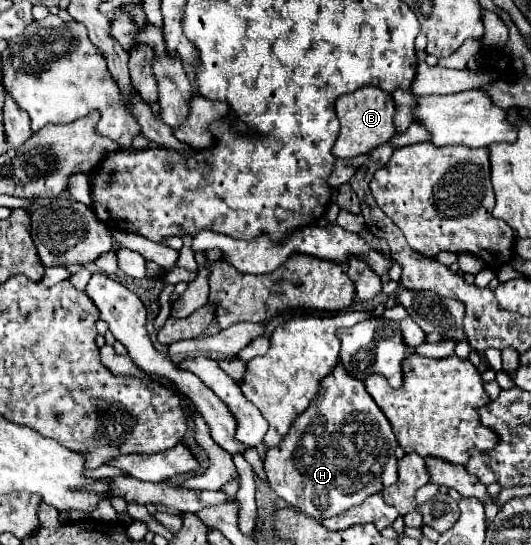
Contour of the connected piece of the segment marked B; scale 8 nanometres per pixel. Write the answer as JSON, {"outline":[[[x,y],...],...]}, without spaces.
{"outline":[[[362,86],[356,92],[342,94],[336,100],[336,114],[340,120],[340,134],[332,148],[332,154],[336,158],[354,158],[358,154],[366,154],[372,148],[388,142],[396,134],[396,126],[394,126],[396,104],[394,98],[382,88]]]}

